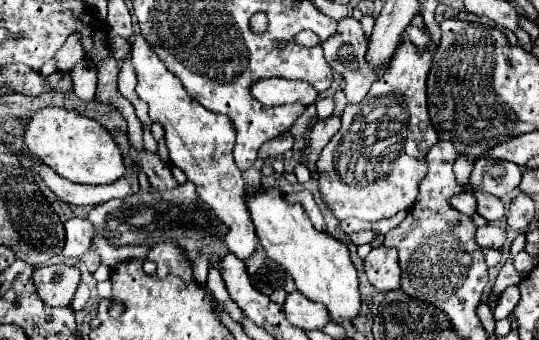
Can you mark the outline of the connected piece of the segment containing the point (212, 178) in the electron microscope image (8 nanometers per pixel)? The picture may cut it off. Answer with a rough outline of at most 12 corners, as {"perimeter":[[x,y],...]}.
{"perimeter":[[143,36],[141,100],[171,162],[227,226],[239,260],[257,250],[235,126],[193,100]]}

